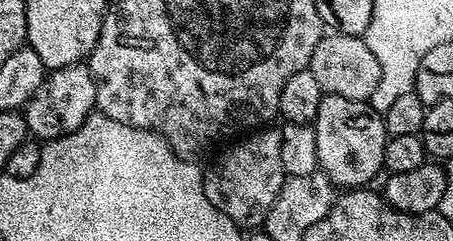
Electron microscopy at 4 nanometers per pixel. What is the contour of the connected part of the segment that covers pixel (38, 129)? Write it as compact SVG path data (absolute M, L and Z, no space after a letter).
M84 64L64 65L61 69L54 69L41 82L41 86L33 92L27 104L24 106L25 122L30 134L42 142L48 143L56 141L59 137L65 137L69 133L74 133L79 126L88 119L94 112L97 103L97 85L93 82L93 77L89 74L88 68Z

